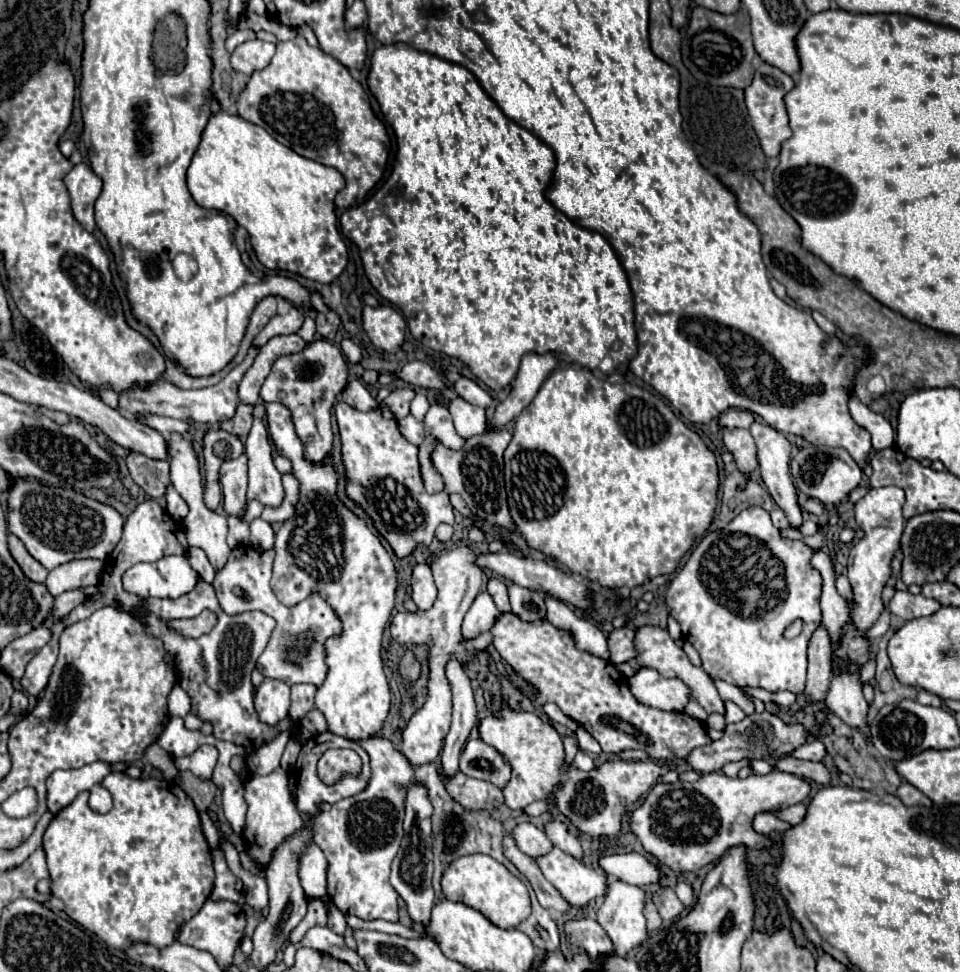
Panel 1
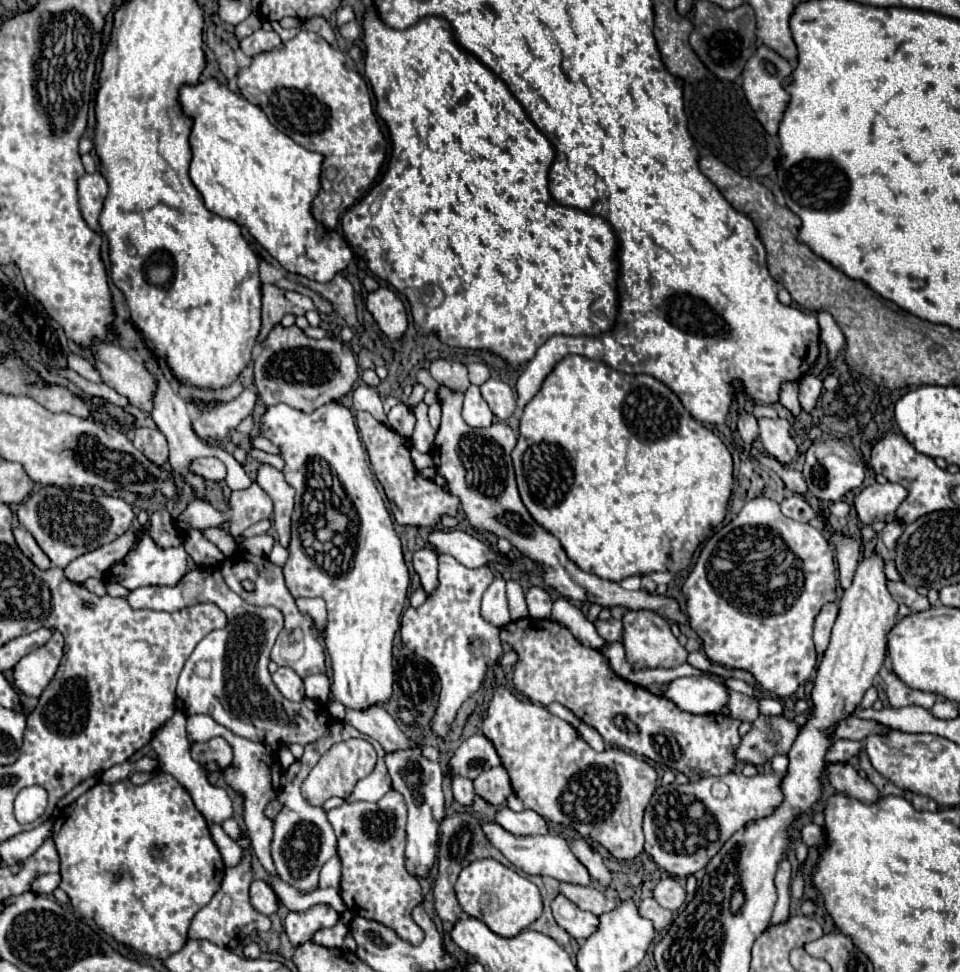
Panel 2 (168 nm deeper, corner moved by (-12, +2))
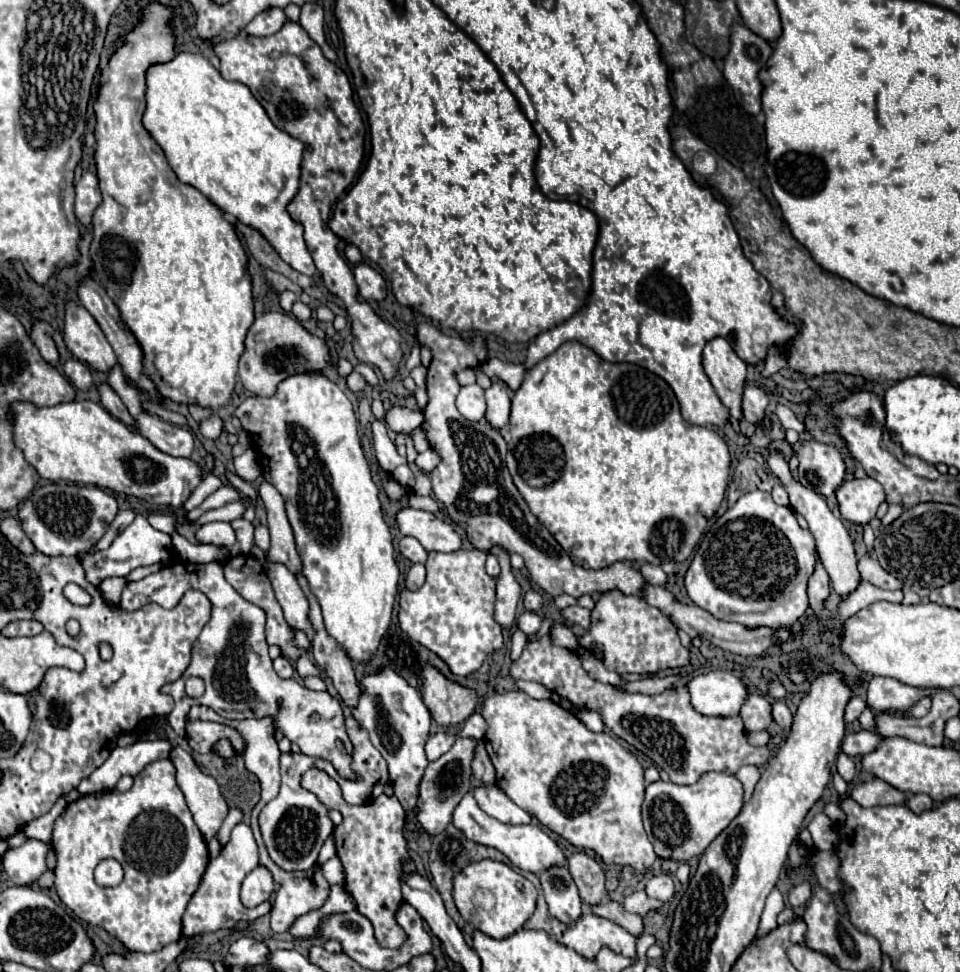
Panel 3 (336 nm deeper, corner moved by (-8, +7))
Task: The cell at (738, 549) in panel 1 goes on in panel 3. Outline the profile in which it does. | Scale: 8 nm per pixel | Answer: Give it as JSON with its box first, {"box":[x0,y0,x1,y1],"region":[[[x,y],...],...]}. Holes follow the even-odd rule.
{"box":[686,492,818,630],"region":[[[748,492],[744,494],[726,514],[722,514],[710,530],[704,534],[694,560],[686,572],[686,592],[688,598],[708,610],[714,618],[722,622],[740,622],[748,628],[772,628],[794,630],[796,622],[808,612],[808,578],[816,568],[818,552],[810,530],[798,526],[794,510],[776,506],[768,492]]]}

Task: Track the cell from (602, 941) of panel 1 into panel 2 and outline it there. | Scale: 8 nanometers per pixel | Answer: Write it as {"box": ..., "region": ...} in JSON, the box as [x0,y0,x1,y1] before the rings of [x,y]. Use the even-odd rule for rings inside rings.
{"box":[552,893,598,941],"region":[[[558,893],[552,901],[552,913],[556,923],[566,929],[568,935],[572,935],[576,941],[584,941],[588,939],[588,935],[592,935],[592,931],[596,931],[596,923],[598,917],[592,915],[590,911],[582,911],[574,901],[570,901],[566,895]]]}

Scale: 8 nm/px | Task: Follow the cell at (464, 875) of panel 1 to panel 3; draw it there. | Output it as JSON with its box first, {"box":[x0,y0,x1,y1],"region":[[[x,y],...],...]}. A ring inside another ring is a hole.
{"box":[454,860,538,938],"region":[[[496,860],[472,862],[454,878],[454,902],[462,918],[492,938],[508,938],[522,928],[534,914],[536,896],[538,892],[530,880]]]}

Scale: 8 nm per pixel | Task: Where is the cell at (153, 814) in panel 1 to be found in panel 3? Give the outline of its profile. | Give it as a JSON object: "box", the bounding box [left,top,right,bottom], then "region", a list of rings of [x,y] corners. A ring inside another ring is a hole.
{"box":[52,760,208,952],"region":[[[156,760],[152,764],[148,764],[136,778],[134,778],[134,786],[126,792],[114,792],[114,790],[106,790],[106,792],[98,792],[98,794],[86,794],[86,796],[80,796],[76,802],[70,802],[64,812],[58,816],[58,820],[54,822],[54,832],[52,832],[52,848],[56,852],[56,858],[58,858],[58,864],[54,868],[54,886],[56,886],[56,892],[60,896],[60,900],[78,916],[82,918],[84,922],[92,924],[92,926],[100,926],[104,928],[110,936],[118,938],[128,950],[132,952],[156,952],[156,950],[162,950],[164,946],[172,944],[172,942],[178,942],[182,938],[182,914],[192,898],[192,894],[196,892],[196,886],[200,886],[200,878],[204,876],[204,870],[208,866],[208,846],[206,846],[206,840],[204,836],[200,834],[200,828],[196,826],[188,806],[186,806],[186,800],[184,800],[184,794],[182,790],[178,788],[176,784],[176,778],[174,778],[174,766],[170,760]],[[104,858],[116,858],[122,868],[124,868],[124,880],[114,886],[114,888],[100,888],[96,882],[94,882],[94,868],[98,866],[100,860]]]}

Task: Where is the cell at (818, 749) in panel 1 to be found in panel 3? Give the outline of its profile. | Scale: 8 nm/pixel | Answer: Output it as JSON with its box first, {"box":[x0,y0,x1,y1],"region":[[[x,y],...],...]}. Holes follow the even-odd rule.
{"box":[842,730,882,756],"region":[[[860,730],[860,732],[852,732],[852,734],[848,734],[844,740],[842,740],[842,752],[844,754],[848,754],[848,756],[864,756],[864,754],[868,754],[868,752],[872,752],[876,746],[878,746],[878,742],[880,742],[882,738],[876,734],[876,732],[872,732],[872,730]]]}

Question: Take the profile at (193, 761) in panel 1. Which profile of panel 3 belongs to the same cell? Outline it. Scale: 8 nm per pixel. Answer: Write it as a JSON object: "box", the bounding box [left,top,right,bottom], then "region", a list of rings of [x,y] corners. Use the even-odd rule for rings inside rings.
{"box":[186,722,244,754],"region":[[[186,722],[186,740],[190,744],[190,748],[194,752],[200,752],[200,754],[208,754],[208,752],[214,752],[214,746],[218,740],[230,740],[232,748],[240,754],[242,748],[244,748],[244,742],[242,742],[242,736],[226,726],[226,724],[218,724],[218,722]]]}

